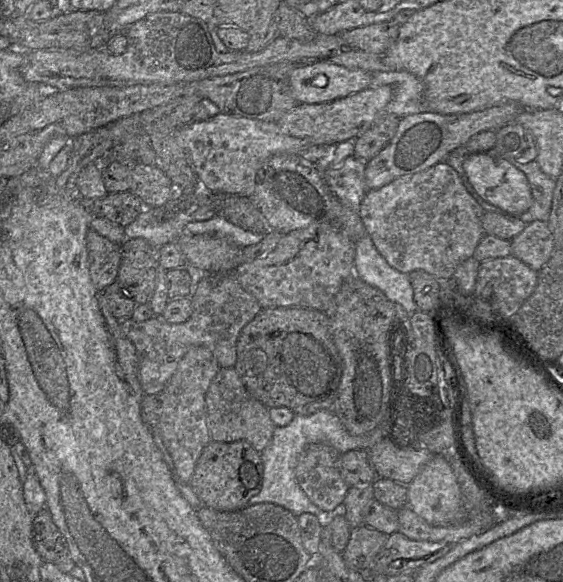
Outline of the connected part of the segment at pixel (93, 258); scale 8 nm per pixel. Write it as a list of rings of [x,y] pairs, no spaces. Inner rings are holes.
[[[90,228],[86,236],[91,281],[101,293],[113,284],[121,262],[121,245],[113,243]]]

